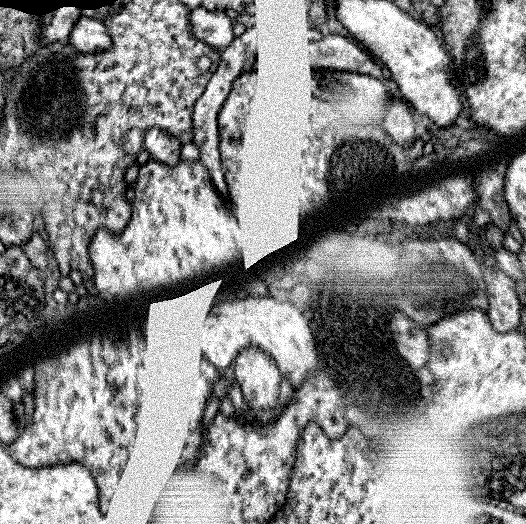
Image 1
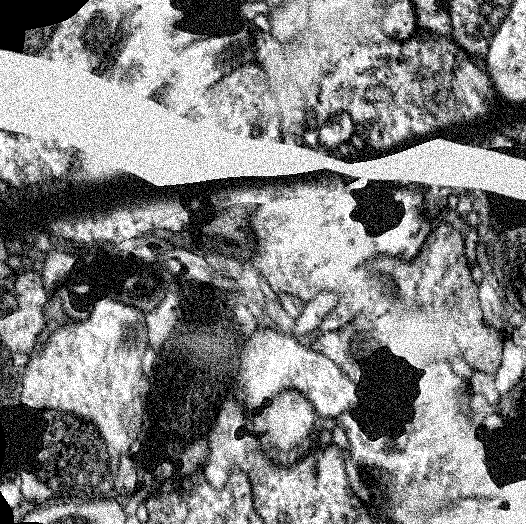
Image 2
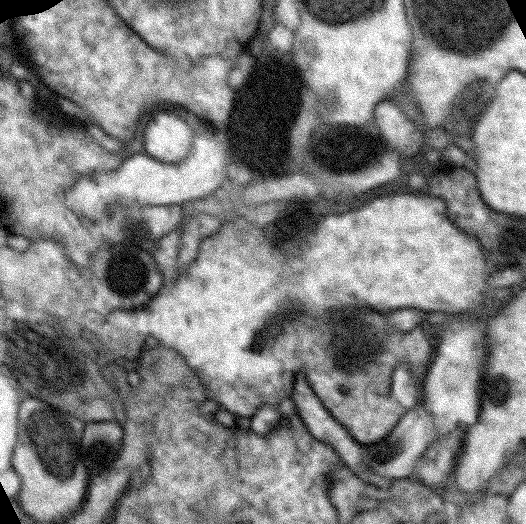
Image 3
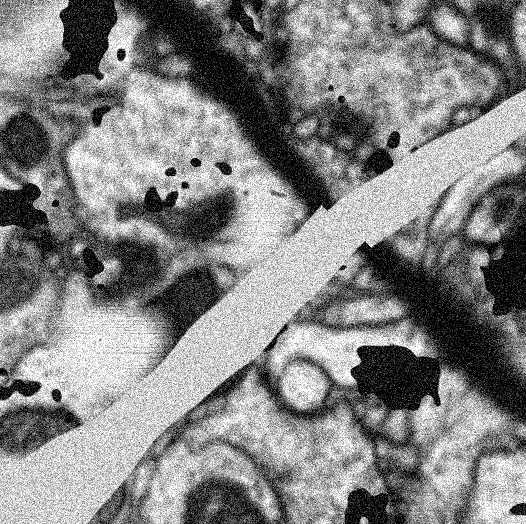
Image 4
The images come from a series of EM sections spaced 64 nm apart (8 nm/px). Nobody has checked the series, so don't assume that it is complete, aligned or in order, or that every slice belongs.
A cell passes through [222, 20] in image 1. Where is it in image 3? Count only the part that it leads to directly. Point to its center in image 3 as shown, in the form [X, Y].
[345, 491]

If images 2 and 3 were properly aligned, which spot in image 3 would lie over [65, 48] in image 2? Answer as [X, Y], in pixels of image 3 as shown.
[516, 365]

